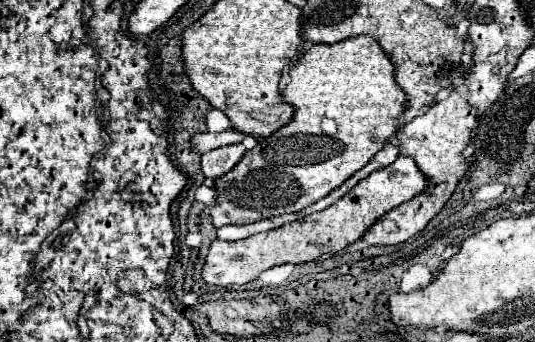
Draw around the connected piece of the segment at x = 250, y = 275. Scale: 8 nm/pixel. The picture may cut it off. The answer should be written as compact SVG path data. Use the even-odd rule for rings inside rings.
M398 156L396 162L372 172L368 178L360 180L348 194L344 194L338 202L310 214L302 220L288 222L280 228L250 236L238 242L224 242L214 240L210 244L206 264L202 268L202 280L216 286L232 286L232 284L246 284L258 278L260 272L280 266L280 264L302 264L310 260L318 260L324 254L338 254L348 244L356 242L364 236L364 232L376 222L382 214L392 210L394 206L414 198L426 188L426 178L418 170L416 162L406 156Z

